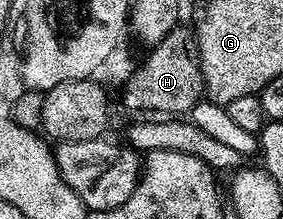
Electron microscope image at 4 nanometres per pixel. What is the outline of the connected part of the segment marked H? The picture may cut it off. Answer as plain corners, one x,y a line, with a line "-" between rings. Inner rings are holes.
176,28
163,37
160,43
150,49
147,60
128,78
121,98
124,106
139,114
158,114
161,116
179,116
190,113
204,93
203,71
197,57
198,44
194,35
187,29

